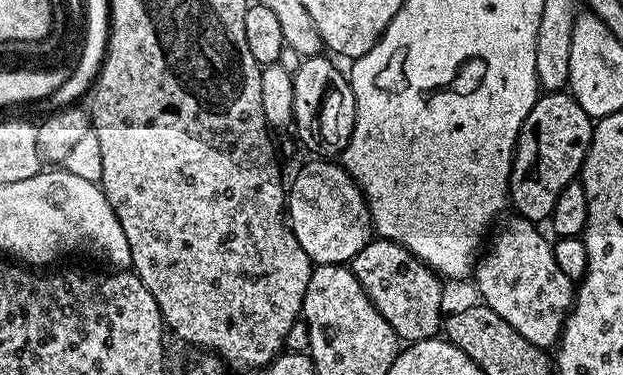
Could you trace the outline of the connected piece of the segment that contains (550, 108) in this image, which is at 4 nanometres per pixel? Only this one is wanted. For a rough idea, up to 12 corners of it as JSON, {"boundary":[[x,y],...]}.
{"boundary":[[566,91],[539,94],[514,146],[509,202],[549,220],[595,120]]}

